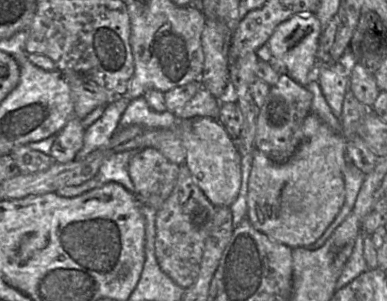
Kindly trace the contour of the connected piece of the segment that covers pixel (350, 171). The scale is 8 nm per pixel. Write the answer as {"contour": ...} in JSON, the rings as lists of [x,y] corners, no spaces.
{"contour":[[[346,153],[345,200],[343,206],[333,222],[330,224],[330,227],[326,229],[325,232],[313,244],[304,248],[308,248],[309,250],[316,250],[320,248],[324,245],[336,228],[342,224],[354,207],[365,176],[366,174],[364,174],[351,161],[348,161],[348,156]]]}

